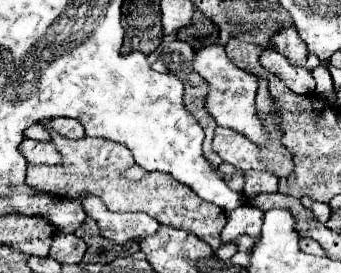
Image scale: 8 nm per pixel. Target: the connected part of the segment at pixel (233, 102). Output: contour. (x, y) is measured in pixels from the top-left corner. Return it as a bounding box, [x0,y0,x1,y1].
[194,44,268,144]

